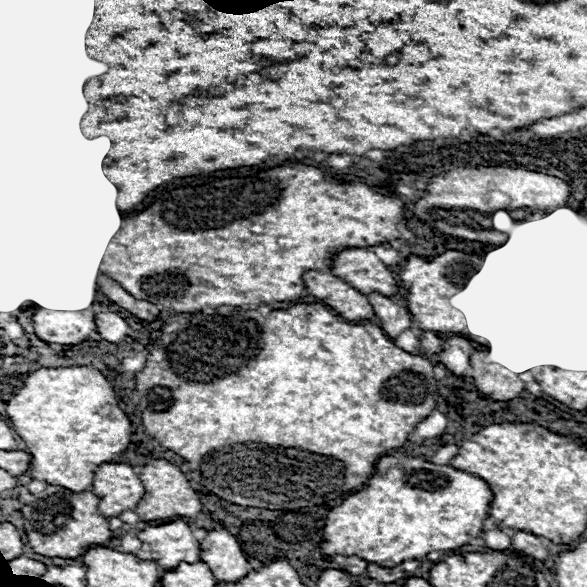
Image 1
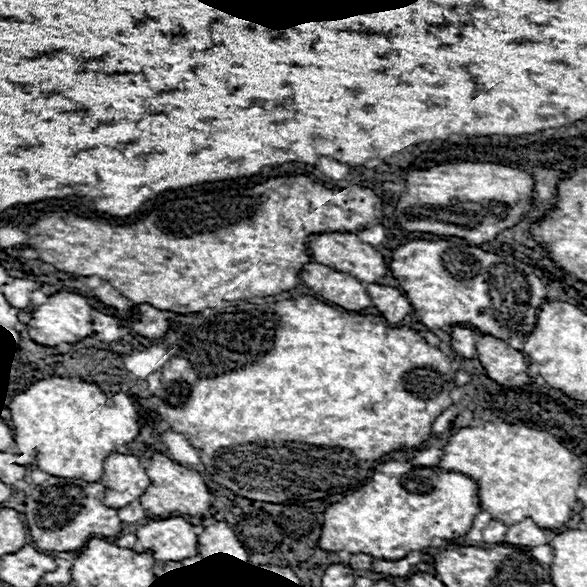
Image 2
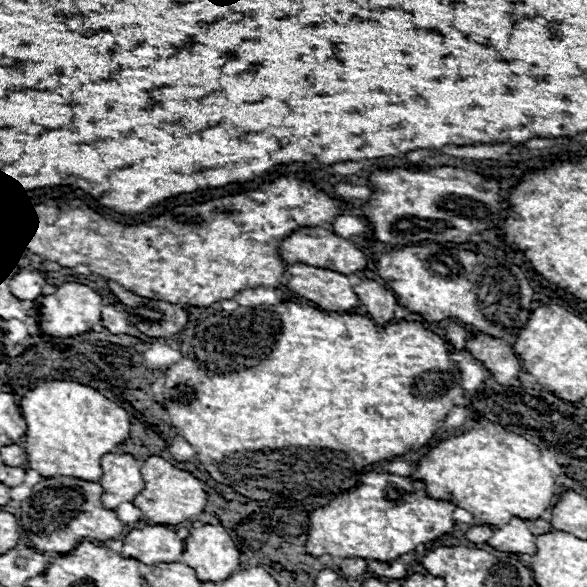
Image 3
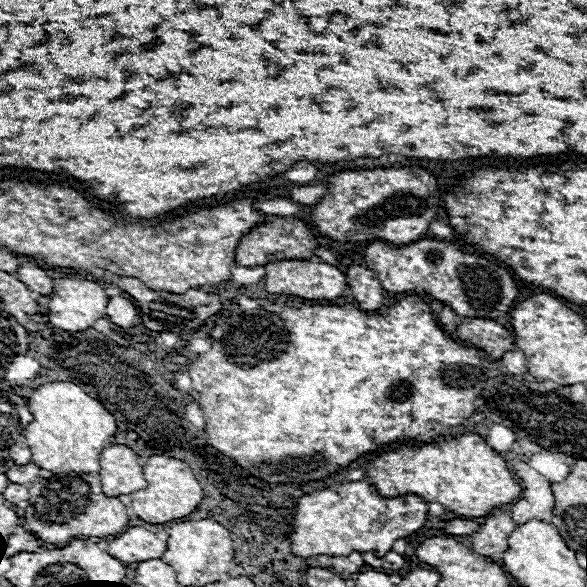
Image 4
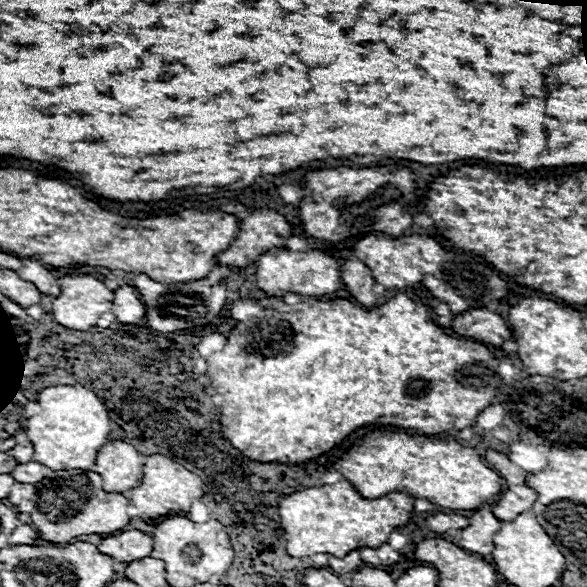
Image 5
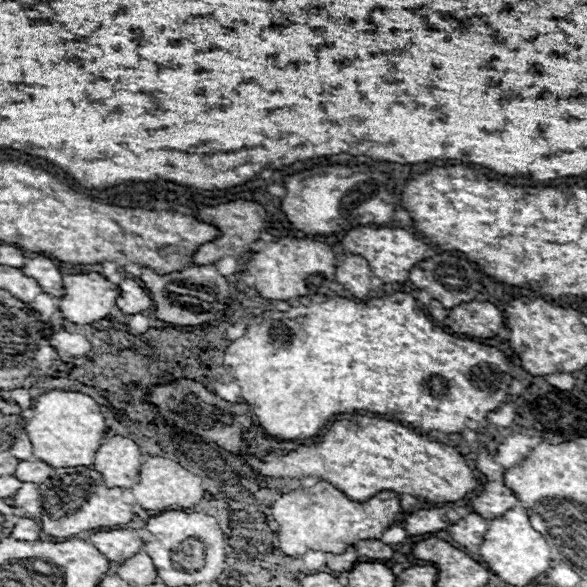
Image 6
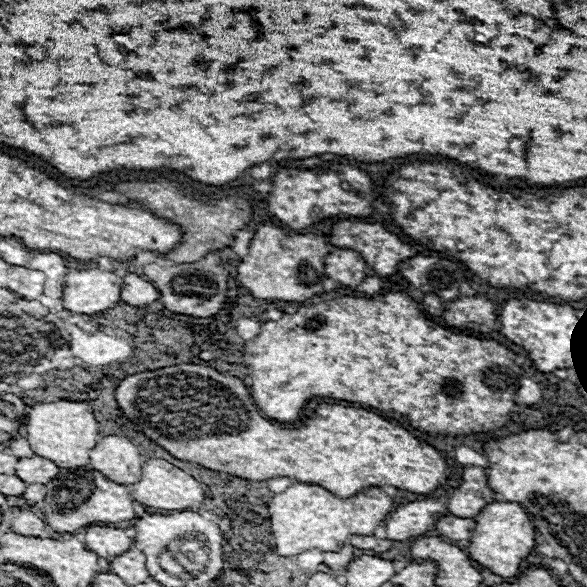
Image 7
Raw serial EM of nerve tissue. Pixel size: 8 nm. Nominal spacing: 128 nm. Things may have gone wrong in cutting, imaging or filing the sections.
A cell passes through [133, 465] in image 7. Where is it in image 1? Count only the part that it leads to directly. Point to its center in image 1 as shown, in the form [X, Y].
[119, 490]

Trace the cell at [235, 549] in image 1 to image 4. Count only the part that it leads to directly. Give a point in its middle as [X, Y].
[201, 552]

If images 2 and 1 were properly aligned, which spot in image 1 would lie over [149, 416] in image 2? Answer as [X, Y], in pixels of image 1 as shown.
[143, 420]

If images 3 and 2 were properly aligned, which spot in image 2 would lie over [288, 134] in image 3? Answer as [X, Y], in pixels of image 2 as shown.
[282, 138]

